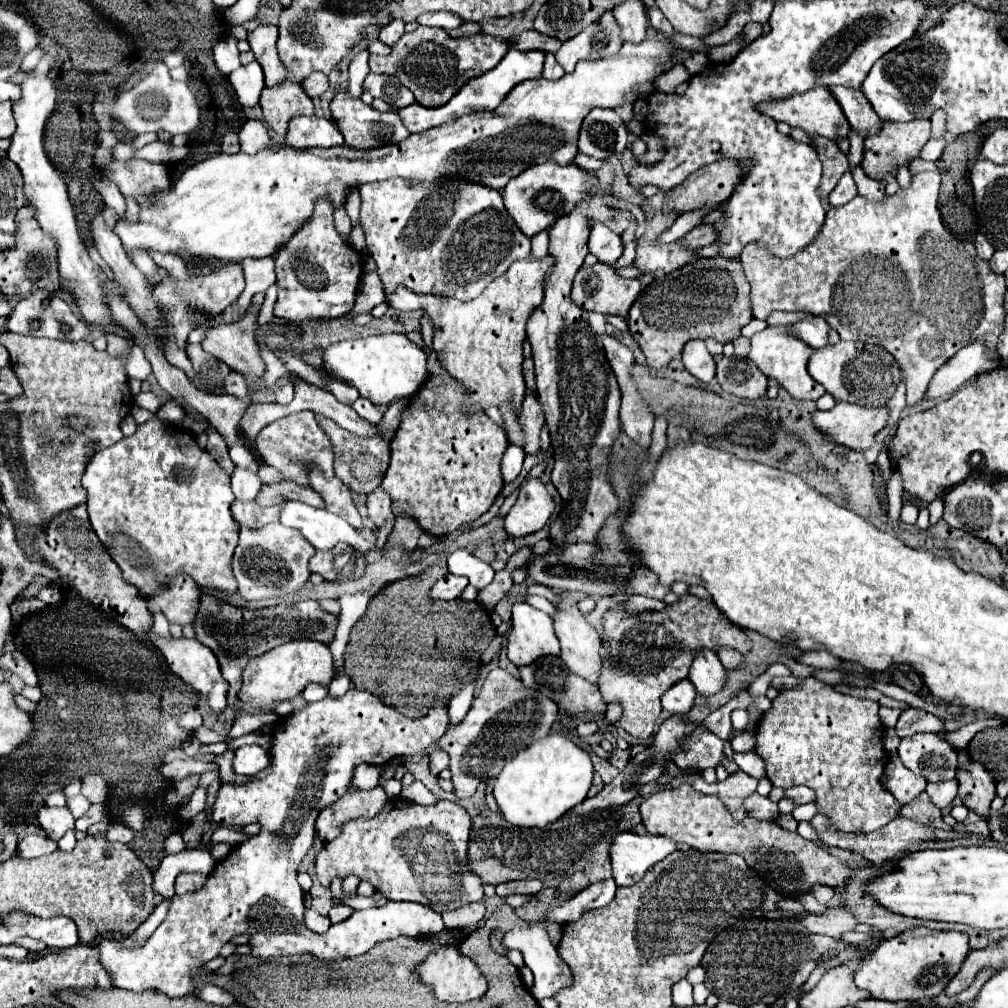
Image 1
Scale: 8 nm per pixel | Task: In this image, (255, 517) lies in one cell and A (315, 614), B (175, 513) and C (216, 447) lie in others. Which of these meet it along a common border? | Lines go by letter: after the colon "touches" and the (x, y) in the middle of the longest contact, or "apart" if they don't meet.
A: apart
B: touches (232, 513)
C: apart

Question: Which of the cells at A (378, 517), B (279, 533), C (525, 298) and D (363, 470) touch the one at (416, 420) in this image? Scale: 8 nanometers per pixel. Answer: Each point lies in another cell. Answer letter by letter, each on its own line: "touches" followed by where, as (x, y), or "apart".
A: touches (387, 493)
B: apart
C: touches (458, 382)
D: touches (388, 463)

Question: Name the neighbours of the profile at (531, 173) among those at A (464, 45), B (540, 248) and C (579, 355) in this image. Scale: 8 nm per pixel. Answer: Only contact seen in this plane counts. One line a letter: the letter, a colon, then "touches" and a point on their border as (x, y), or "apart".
A: apart
B: touches (538, 232)
C: touches (565, 213)

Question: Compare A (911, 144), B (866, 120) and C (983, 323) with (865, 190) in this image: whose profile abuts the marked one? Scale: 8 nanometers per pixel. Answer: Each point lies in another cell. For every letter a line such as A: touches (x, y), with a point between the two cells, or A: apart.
A: touches (868, 175)
B: apart
C: touches (871, 200)

